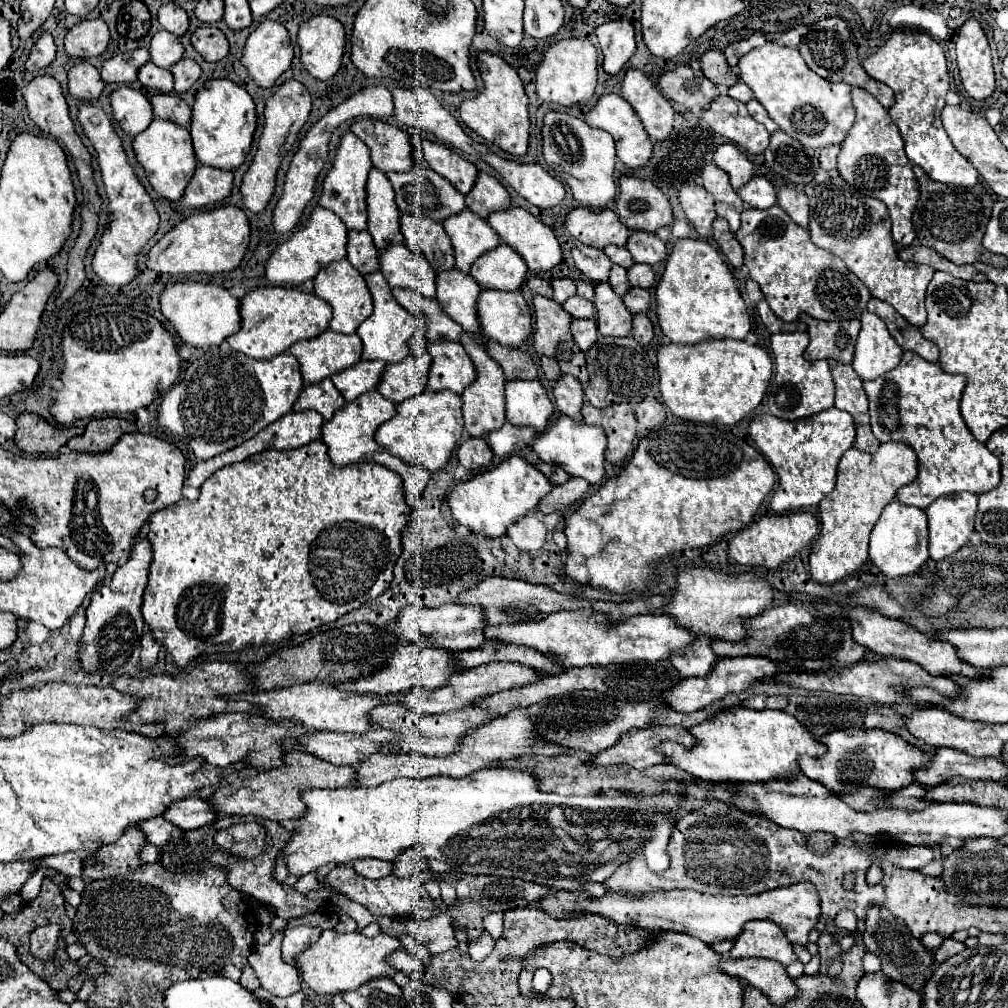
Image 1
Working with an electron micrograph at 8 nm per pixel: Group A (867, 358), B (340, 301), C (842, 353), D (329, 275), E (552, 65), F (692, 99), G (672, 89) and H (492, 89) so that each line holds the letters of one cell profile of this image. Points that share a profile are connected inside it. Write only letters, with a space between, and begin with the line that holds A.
A
B D
C
E
F G
H

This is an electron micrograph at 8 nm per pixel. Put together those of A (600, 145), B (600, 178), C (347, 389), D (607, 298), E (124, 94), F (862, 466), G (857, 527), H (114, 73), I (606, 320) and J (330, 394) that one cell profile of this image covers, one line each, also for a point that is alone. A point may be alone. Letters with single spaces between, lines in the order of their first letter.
A B
C
D I
E
F G
H
J

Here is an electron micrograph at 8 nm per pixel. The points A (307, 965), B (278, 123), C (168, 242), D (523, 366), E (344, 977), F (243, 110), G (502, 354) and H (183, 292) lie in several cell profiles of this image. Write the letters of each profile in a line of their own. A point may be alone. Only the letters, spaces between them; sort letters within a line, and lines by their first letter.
A E
B
C
D G
F
H

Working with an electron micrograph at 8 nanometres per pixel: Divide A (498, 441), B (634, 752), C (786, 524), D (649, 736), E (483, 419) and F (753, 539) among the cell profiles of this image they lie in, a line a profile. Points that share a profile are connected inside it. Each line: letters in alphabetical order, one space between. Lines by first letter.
A
B D
C F
E

